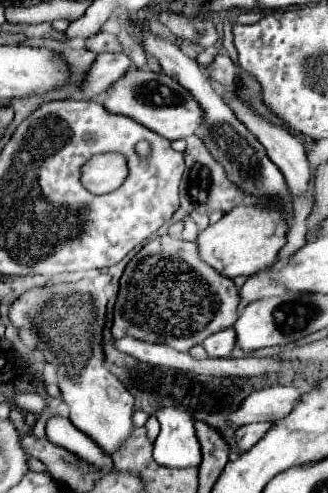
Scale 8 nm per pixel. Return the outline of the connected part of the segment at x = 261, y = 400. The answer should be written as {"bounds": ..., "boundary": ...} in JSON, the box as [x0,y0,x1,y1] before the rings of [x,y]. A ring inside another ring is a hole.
{"bounds":[229,386,305,428],"boundary":[[[271,386],[249,394],[249,398],[229,416],[231,426],[239,428],[251,422],[277,422],[285,418],[301,400],[305,390],[295,386]]]}

